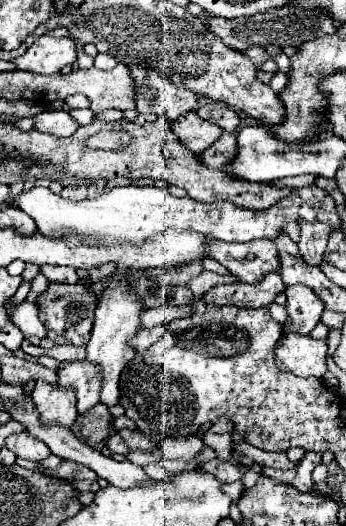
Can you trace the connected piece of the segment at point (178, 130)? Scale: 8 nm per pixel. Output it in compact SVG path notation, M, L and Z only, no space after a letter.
M187 112L173 122L173 134L195 154L207 150L223 132L217 124L209 124L197 116L197 112Z

